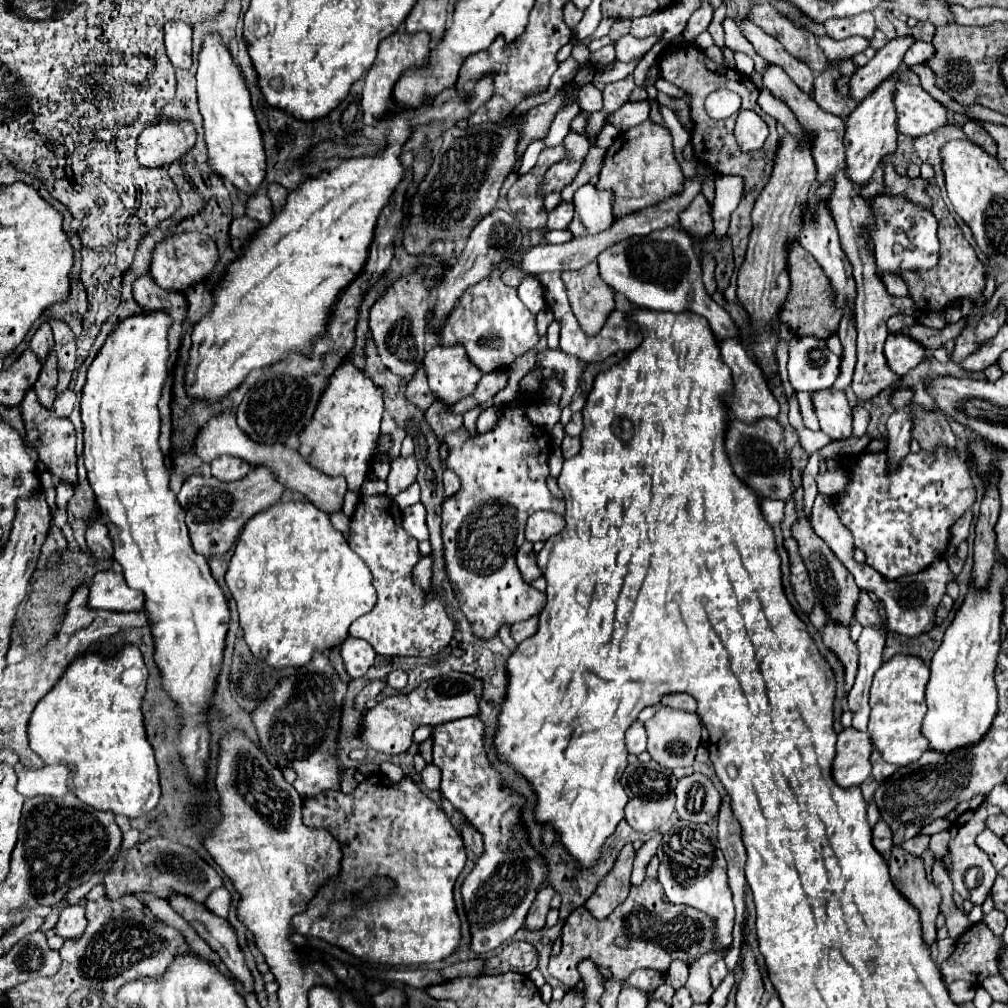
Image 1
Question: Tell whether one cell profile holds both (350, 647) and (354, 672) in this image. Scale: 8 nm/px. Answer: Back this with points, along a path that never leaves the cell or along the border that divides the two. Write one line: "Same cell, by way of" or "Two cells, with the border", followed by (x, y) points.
Same cell, by way of (353, 671)

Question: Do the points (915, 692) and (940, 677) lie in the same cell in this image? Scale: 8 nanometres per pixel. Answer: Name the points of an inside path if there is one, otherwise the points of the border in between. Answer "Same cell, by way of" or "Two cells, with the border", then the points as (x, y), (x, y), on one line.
Two cells, with the border (928, 749), (929, 741), (921, 732), (921, 724), (928, 710), (925, 692), (930, 678), (929, 666)

